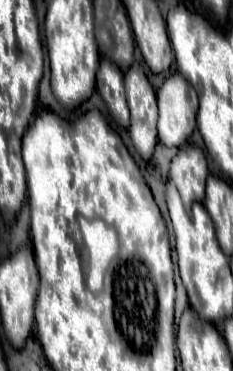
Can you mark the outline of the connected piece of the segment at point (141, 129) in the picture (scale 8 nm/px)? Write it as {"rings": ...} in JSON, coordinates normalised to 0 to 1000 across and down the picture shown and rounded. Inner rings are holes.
{"rings":[[[567,175],[532,197],[532,224],[541,224],[541,256],[549,256],[549,288],[558,288],[558,348],[549,348],[558,375],[584,407],[627,434],[644,434],[661,396],[678,385],[670,251],[592,175]]]}

